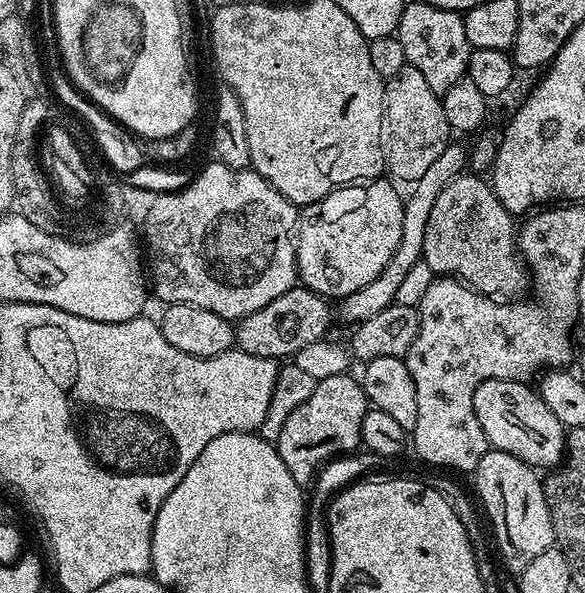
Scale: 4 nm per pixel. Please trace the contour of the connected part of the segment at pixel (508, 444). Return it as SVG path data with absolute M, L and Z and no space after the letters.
M507 379L479 383L473 396L473 410L492 448L507 451L507 455L515 455L538 471L549 471L561 464L565 455L566 427L555 419L532 384Z

